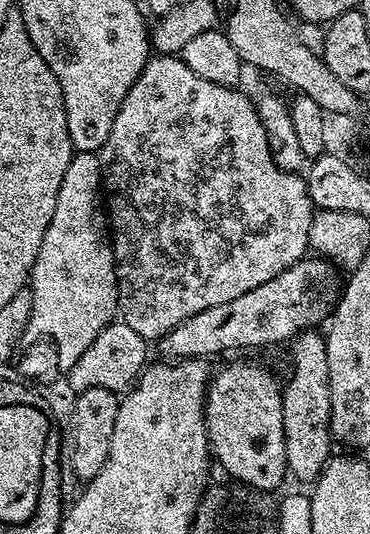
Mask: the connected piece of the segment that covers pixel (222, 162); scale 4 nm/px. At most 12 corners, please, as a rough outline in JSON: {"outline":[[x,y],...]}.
{"outline":[[149,58],[98,154],[147,341],[309,254],[251,98]]}

